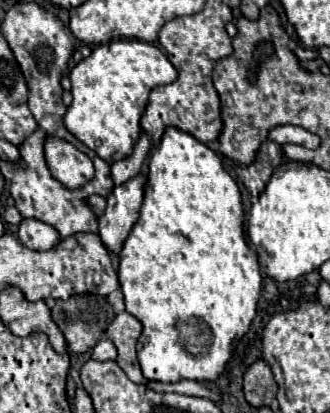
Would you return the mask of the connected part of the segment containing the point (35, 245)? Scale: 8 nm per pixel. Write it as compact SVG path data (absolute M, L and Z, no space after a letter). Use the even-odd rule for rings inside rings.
M25 218L19 224L17 236L23 246L37 250L37 252L45 252L49 248L55 248L61 242L61 236L53 226L41 222L41 220L35 220L35 218Z

